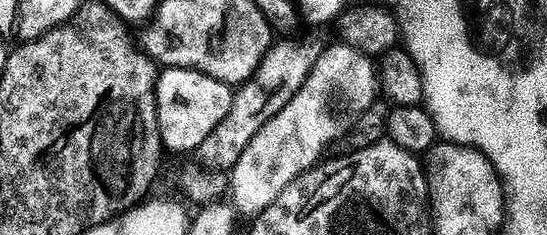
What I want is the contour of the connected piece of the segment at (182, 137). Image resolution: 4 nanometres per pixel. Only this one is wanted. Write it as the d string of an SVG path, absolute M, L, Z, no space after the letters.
M164 69L155 83L155 99L159 105L159 131L164 147L168 151L177 150L181 154L186 150L198 150L208 140L209 134L228 116L232 97L232 87L213 80L200 70Z

